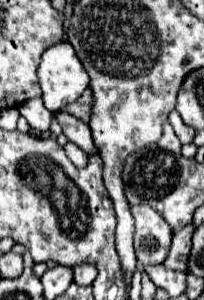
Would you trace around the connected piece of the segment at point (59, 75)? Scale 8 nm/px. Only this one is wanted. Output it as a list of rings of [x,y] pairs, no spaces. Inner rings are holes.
[[[69,42],[47,48],[37,74],[43,90],[41,98],[49,112],[57,112],[63,106],[75,102],[89,86],[89,76]]]

